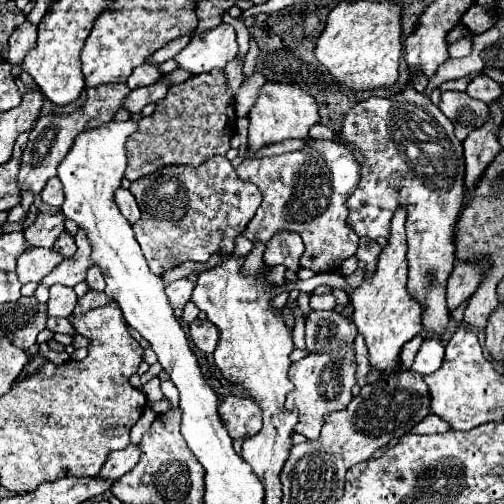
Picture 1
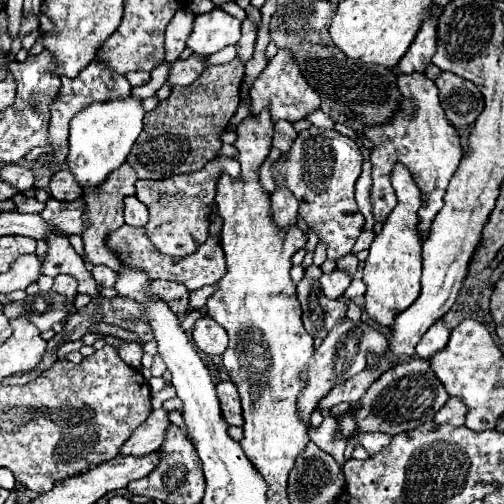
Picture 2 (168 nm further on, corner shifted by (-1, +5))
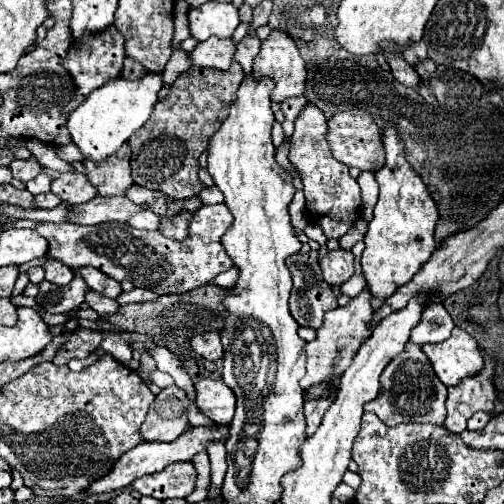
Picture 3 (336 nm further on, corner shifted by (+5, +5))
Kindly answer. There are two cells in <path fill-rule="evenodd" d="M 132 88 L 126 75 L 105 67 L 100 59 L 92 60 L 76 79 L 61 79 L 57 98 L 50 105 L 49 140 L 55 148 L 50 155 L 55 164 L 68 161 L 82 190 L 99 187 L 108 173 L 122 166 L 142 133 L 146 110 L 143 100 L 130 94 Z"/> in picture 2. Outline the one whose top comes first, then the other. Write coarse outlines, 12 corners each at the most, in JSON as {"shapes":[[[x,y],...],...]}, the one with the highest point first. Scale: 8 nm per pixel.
{"shapes":[[[92,60],[61,79],[50,105],[53,163],[67,160],[69,124],[89,104],[124,99],[126,75]],[[143,100],[89,104],[70,120],[67,164],[82,190],[127,161]]]}

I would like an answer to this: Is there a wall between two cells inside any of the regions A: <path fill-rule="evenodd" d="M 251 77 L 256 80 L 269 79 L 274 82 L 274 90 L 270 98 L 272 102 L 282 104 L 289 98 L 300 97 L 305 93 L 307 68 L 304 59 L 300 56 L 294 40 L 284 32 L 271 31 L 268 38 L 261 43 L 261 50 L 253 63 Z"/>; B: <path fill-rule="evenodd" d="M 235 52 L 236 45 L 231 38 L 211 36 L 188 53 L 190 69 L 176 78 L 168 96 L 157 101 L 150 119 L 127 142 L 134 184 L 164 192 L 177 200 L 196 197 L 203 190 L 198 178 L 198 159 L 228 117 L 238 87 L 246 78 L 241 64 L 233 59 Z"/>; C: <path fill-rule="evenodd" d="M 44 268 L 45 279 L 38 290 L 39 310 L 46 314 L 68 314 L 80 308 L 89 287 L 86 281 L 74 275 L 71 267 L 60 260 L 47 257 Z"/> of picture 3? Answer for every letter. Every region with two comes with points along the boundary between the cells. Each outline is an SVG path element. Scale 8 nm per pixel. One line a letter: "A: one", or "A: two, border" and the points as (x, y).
A: one
B: two, border (233, 59), (226, 69), (191, 67)
C: two, border (74, 275), (64, 285), (57, 285), (45, 280)

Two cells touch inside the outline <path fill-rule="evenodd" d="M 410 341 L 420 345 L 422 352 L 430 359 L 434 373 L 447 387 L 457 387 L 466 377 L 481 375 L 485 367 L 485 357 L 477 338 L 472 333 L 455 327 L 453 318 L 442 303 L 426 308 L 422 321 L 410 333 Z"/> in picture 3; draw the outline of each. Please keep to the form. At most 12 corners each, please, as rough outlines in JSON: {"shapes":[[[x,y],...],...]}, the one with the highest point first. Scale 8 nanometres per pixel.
{"shapes":[[[442,303],[428,306],[410,341],[439,344],[455,325]],[[454,327],[447,340],[423,344],[447,387],[481,375],[477,338]]]}

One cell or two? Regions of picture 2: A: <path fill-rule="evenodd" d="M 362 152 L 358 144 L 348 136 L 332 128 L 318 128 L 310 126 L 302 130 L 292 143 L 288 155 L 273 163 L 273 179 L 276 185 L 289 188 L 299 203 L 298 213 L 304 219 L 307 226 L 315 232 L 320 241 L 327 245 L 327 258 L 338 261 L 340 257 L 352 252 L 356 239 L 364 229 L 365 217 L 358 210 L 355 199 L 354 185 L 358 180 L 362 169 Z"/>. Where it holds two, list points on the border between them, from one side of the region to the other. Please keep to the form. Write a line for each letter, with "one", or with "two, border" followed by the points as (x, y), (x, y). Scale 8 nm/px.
A: one

